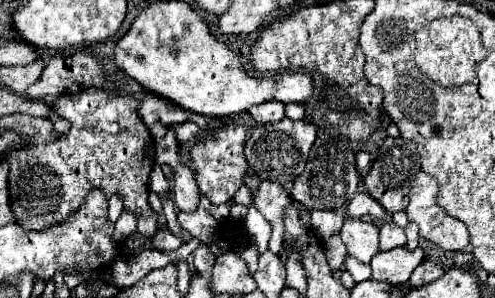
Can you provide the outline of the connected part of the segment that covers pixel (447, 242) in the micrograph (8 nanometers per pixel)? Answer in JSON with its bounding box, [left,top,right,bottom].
[406,173,470,251]

